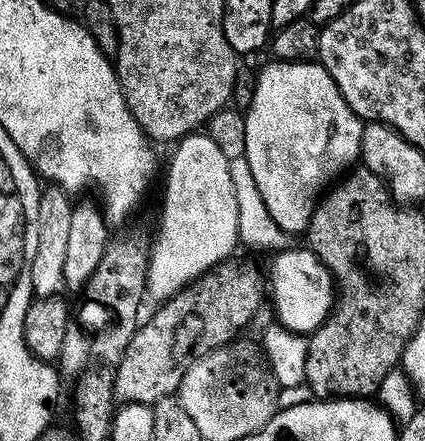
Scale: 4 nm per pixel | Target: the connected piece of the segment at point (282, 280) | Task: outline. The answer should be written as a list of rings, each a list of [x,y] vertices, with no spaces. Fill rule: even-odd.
[[[291,246],[286,251],[277,253],[271,260],[274,261],[270,264],[270,272],[268,268],[268,296],[271,301],[274,299],[274,312],[278,315],[275,316],[277,323],[290,332],[299,334],[315,332],[326,321],[326,317],[330,315],[330,310],[334,306],[336,299],[335,276],[324,267],[320,258],[316,258],[316,254],[306,246],[302,246],[302,249]]]

